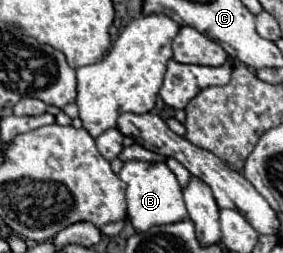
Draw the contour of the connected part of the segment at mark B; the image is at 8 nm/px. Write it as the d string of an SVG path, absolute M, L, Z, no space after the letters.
M126 161L120 179L126 187L126 203L128 203L128 219L132 221L136 231L146 231L152 225L166 225L189 218L182 201L182 187L176 175L168 169L164 161L146 163L146 161Z

